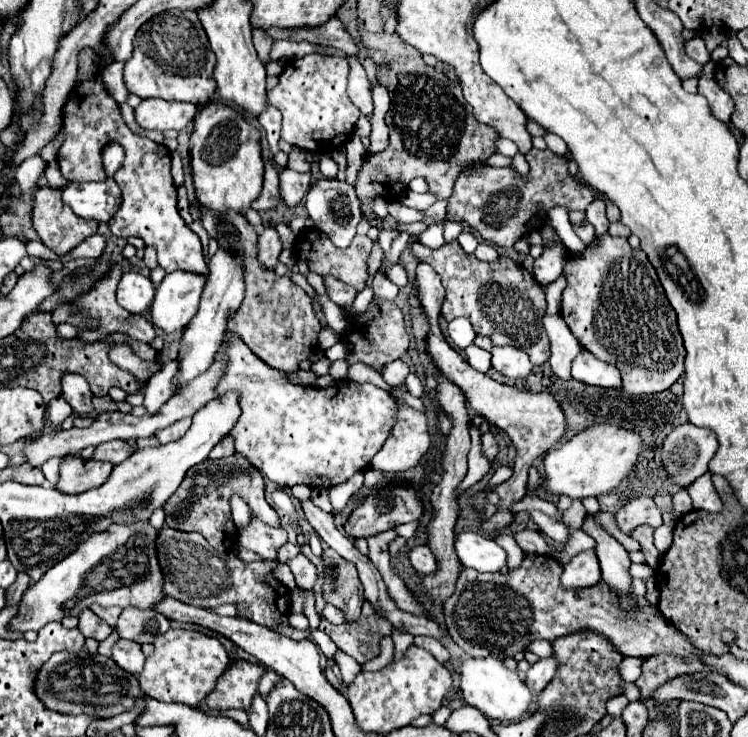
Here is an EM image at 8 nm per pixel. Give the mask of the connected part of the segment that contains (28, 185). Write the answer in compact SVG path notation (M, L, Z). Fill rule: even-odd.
M26 159L20 167L18 167L18 173L16 173L16 179L22 187L22 193L28 193L36 187L36 181L38 177L44 173L46 169L46 163L42 159Z

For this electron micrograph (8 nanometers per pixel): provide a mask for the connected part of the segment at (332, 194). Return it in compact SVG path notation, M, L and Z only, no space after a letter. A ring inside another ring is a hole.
M322 179L316 185L310 187L308 195L306 195L306 211L310 215L310 219L316 223L316 227L328 235L328 239L336 245L346 249L354 235L356 235L356 225L362 219L362 211L360 211L360 199L356 195L356 189L352 185L348 185L346 181L338 181L338 179Z

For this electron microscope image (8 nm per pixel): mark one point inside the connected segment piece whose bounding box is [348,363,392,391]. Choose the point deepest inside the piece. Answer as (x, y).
(360, 373)

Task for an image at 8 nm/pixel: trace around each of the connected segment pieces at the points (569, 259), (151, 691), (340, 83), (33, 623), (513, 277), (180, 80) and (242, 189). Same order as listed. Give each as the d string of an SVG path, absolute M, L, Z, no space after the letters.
M604 235L604 237L600 237L596 243L586 245L586 249L584 249L580 255L574 255L574 253L570 255L570 253L566 253L566 255L564 255L564 275L566 275L566 289L564 289L564 293L562 293L562 311L560 311L560 317L566 321L568 329L572 331L572 335L578 339L578 343L580 343L586 351L590 351L594 357L598 357L598 359L602 359L602 361L606 361L606 363L612 363L612 365L620 371L620 375L622 375L622 389L624 389L626 393L630 393L630 395L644 395L644 393L650 395L650 393L658 393L658 391L664 391L664 389L672 387L672 385L680 379L680 375L684 373L684 355L686 355L686 353L684 353L684 345L682 345L682 335L680 335L680 331L678 331L676 313L674 313L670 301L666 299L664 289L662 289L662 285L660 285L660 281L658 281L658 275L656 275L652 263L648 261L648 257L646 257L646 253L644 253L642 249L632 249L630 243L626 241L626 237Z
M168 629L156 637L154 653L146 659L146 665L138 675L138 683L142 691L156 701L180 701L184 705L196 705L214 691L214 685L226 671L228 661L228 653L216 637L208 637L198 631Z
M304 55L284 65L280 83L268 91L268 101L282 111L282 139L298 149L312 153L328 153L340 147L356 127L360 111L346 93L350 65L342 57Z
M138 521L134 525L110 525L110 529L94 533L78 545L70 557L62 559L38 583L28 587L18 615L10 621L10 629L22 633L28 629L40 631L46 623L62 621L66 615L78 615L92 603L118 605L122 609L152 609L158 599L162 601L162 597L166 597L156 551L158 533L160 531L148 521Z
M458 241L436 251L414 243L412 253L418 261L432 265L442 277L442 285L446 289L442 317L446 321L466 317L470 319L478 335L490 337L494 345L512 345L516 349L522 349L524 353L528 353L534 365L542 365L550 359L550 343L542 325L542 317L546 315L544 291L526 269L518 267L508 257L502 257L494 263L478 261L474 255L464 253Z
M172 9L158 13L138 29L134 37L134 53L124 63L124 83L128 91L140 99L158 97L206 105L216 93L216 81L212 77L214 65L216 57L196 11Z
M210 101L194 117L194 131L190 137L190 163L196 187L196 197L202 205L214 211L238 211L250 209L250 203L258 197L264 177L264 161L260 147L260 131L250 125L238 109L220 101Z

